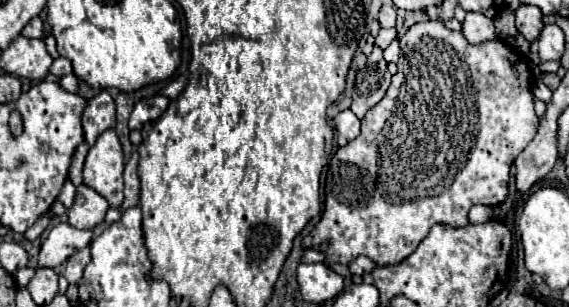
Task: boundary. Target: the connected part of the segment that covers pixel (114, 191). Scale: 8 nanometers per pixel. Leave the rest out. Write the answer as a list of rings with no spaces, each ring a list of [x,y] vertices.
[[[106,130],[98,136],[96,144],[90,148],[84,162],[84,184],[94,188],[108,204],[122,204],[122,170],[124,154],[114,130]]]

